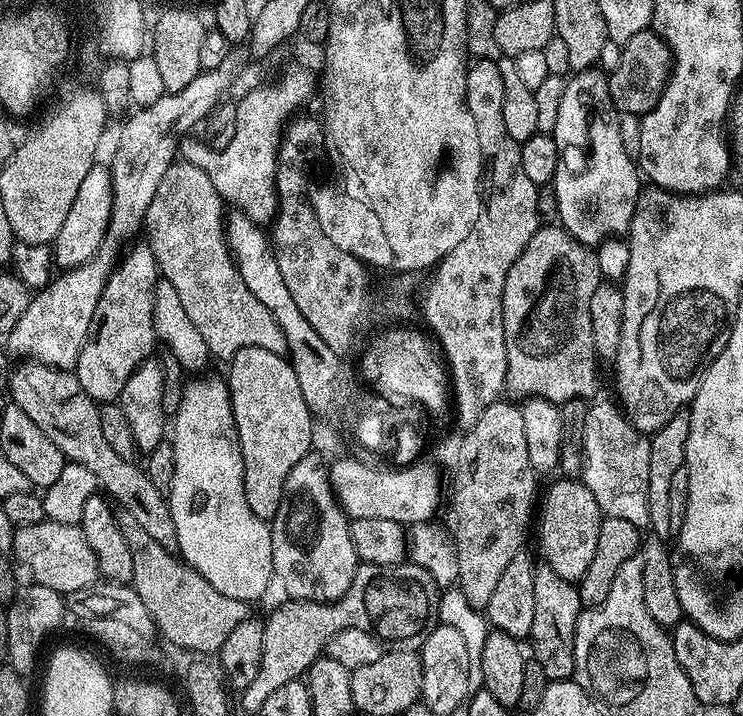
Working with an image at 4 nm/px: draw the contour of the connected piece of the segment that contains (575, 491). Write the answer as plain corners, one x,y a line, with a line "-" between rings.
560,478
560,481
557,484
552,484
548,488
548,493
543,493
542,496
542,504
544,500
544,509
539,509
538,518
540,514
540,552
542,555
543,563
550,565
550,567
554,570
554,574
558,574
562,578
566,578
567,580
573,582
579,582
582,577
586,574
586,570
590,570
590,561
594,558
594,549
598,546
598,530
600,529
600,522
602,519
602,513
600,511
600,507
598,506
598,502
594,502
594,494
590,494
590,490
586,485
583,484
579,479
576,478

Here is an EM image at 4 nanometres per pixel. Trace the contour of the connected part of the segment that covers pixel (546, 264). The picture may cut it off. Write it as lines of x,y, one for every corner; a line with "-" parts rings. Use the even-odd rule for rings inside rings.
559,223
547,224
537,228
534,238
530,238
530,242
526,242
526,248
522,250
518,262
514,262
514,266
510,266
510,274
506,274
506,282
502,290
502,322
504,323
504,337
506,338
506,378
504,383
507,391
509,393
512,391
516,396
532,396
528,398
563,406
570,399
587,397
588,392
592,392
596,388
598,357
590,326
590,298
594,295
594,290
598,290
598,286
602,283
602,277
595,251
589,245
578,242

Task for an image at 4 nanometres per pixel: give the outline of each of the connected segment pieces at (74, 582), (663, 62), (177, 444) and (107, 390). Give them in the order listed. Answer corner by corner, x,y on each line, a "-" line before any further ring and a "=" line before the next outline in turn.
46,518
34,526
16,528
10,556
15,567
21,573
24,571
31,583
61,594
80,592
98,580
96,556
90,550
83,530
74,524
59,524
=
651,30
634,34
619,49
620,61
608,76
608,93
617,113
643,117
662,98
672,75
674,57
668,41
=
223,379
192,380
185,386
180,405
176,408
176,421
170,424
170,443
174,450
174,482
166,493
166,499
174,518
175,547
179,555
184,563
200,572
214,590
235,600
253,602
274,580
272,530
269,521
258,518
246,503
242,450
228,386
=
144,242
133,243
108,275
102,298
98,298
98,310
94,310
88,337
74,369
78,382
82,382
82,390
86,390
92,400
119,401
134,370
149,359
151,352
148,351
158,340
152,321
152,293
157,279
156,259

